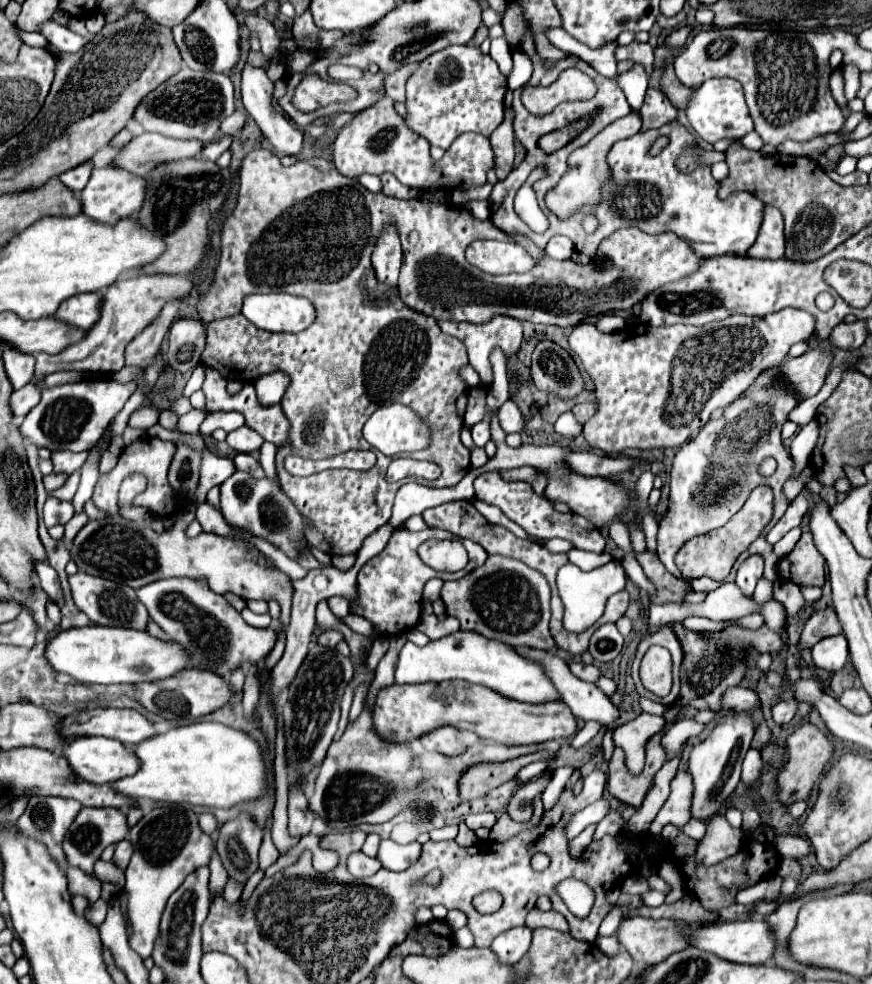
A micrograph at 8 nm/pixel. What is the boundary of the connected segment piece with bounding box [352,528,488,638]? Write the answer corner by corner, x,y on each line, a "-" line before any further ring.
428,528
422,532
410,532
410,530
394,530
388,546
374,558
370,558
362,570
358,572
358,600
352,606
352,612
356,612
358,616
364,616
366,620
370,620
376,630
380,632
380,636
394,636
410,630
418,624
420,620
420,612
422,612
422,586
430,580
430,578
442,578
442,580
458,580
462,576
466,576
468,572
476,570
478,566
482,566
488,558
486,550
470,540
458,538
464,548
468,550
470,562
466,564
464,570
460,572
436,572
432,568
428,568
416,554
418,546
422,542
426,542
428,538
440,538
440,540
456,540
454,534
446,532
446,530
438,530
438,528

